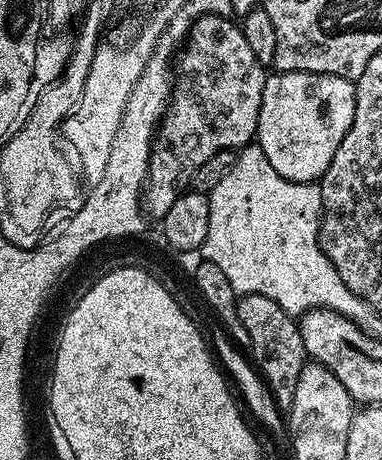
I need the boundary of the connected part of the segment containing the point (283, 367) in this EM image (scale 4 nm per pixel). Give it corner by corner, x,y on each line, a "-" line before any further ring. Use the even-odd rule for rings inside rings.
241,295
236,300
238,321
242,321
242,329
246,329
248,338
246,346
250,352
251,362
260,378
264,380
280,409
287,409
294,401
294,389
298,386
298,373
302,373
306,356
302,345
302,333
297,320
278,305
278,301
270,301
270,297
261,295

